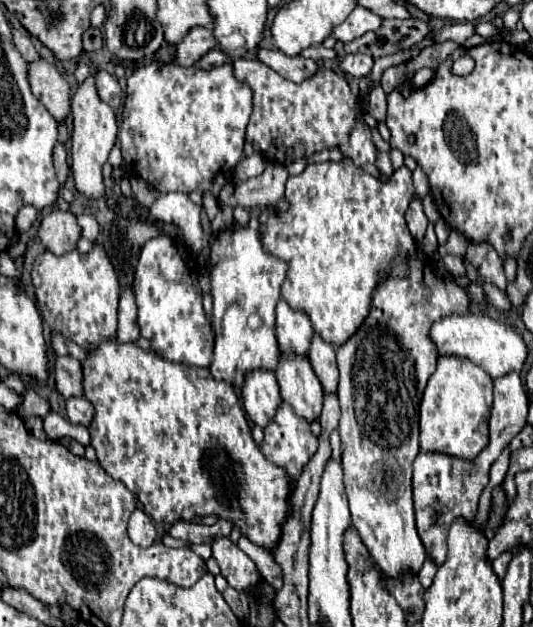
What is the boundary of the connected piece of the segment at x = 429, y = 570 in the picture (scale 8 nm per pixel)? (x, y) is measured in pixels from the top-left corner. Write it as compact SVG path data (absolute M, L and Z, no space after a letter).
M427 557L424 562L424 567L422 567L420 573L418 573L418 579L420 579L420 583L422 583L424 589L428 589L428 587L432 585L432 579L434 579L436 572L437 566L429 557Z

